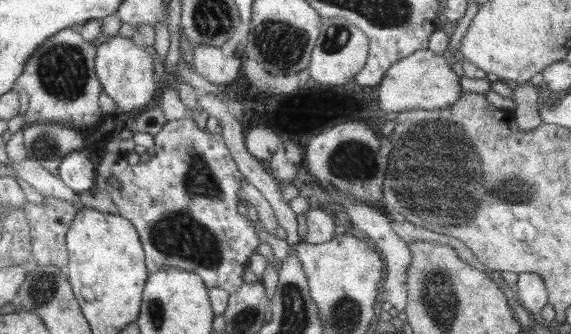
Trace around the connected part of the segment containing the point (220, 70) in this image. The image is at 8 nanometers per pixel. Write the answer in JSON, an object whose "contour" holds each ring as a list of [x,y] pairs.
{"contour":[[[196,45],[191,67],[213,84],[235,86],[242,72],[242,58],[238,54],[225,56],[219,47]]]}

